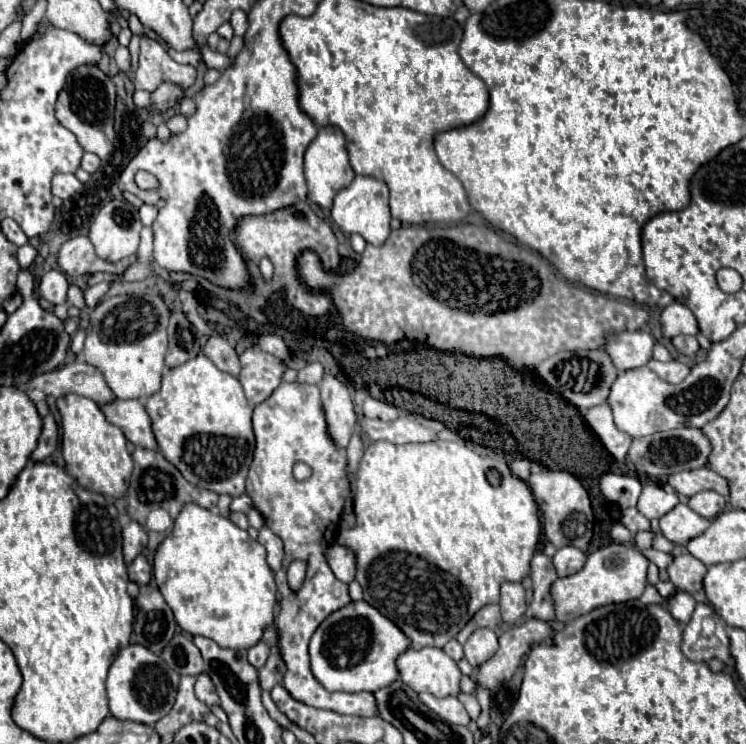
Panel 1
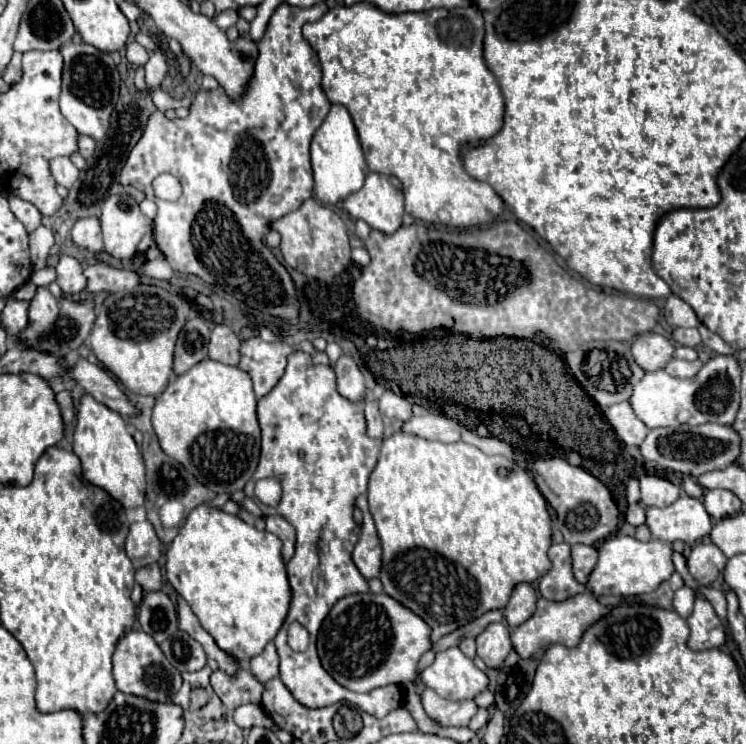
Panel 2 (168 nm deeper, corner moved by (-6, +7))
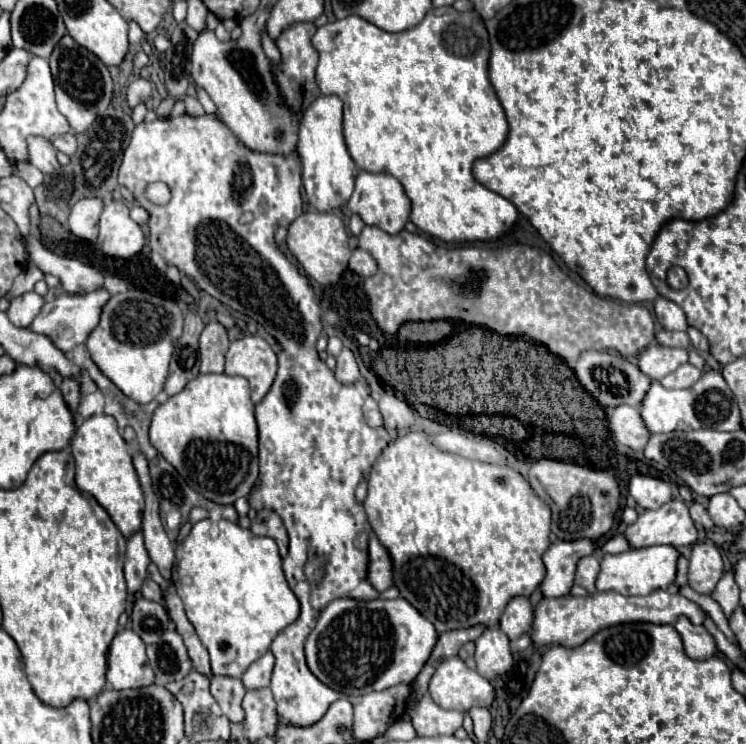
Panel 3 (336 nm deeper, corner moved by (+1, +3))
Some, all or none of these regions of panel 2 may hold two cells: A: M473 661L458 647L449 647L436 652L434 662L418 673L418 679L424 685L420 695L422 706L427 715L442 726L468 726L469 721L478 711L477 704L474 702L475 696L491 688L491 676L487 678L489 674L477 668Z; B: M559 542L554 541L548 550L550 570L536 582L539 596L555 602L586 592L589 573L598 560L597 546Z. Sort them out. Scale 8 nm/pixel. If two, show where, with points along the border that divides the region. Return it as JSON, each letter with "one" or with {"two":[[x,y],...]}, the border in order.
{"A":{"two":[[424,687],[432,688],[446,699],[473,699]]},"B":{"two":[[570,545],[569,554],[572,575],[585,585]]}}

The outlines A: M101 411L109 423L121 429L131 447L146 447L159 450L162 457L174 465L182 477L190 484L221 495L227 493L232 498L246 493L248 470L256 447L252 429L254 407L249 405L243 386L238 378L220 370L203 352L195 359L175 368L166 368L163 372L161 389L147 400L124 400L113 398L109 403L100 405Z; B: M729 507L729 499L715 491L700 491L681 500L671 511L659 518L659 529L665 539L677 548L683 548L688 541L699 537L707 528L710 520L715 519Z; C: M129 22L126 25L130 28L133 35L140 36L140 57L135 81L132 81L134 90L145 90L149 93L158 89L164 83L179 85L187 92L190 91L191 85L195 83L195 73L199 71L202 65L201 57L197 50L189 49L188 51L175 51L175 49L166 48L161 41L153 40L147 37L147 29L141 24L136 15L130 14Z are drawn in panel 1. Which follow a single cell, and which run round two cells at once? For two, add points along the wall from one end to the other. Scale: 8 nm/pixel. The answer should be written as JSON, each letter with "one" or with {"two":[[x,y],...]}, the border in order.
{"A":{"two":[[144,403],[144,409],[150,420],[152,435],[156,440],[158,449]]},"B":{"two":[[686,499],[687,503],[697,513],[709,520]]},"C":{"two":[[168,48],[168,54],[176,62],[193,64],[198,67]]}}

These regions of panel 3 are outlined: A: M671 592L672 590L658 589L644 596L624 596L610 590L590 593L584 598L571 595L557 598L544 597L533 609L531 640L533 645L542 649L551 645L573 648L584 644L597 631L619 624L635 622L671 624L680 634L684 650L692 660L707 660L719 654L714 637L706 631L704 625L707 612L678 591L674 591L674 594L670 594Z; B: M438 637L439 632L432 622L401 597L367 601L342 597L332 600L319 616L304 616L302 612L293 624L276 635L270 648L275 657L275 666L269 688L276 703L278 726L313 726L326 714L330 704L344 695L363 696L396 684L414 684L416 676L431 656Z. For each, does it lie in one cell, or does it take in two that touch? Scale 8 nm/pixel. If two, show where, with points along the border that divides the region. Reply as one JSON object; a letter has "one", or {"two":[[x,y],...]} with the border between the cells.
{"A":{"two":[[674,624],[681,615],[685,615],[695,625],[703,625]]},"B":{"two":[[319,616],[304,641],[303,654],[305,663],[323,683],[343,695]]}}

